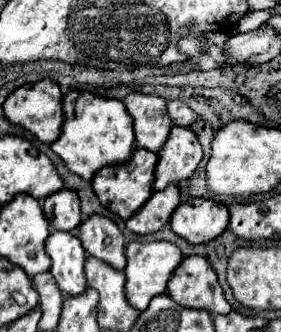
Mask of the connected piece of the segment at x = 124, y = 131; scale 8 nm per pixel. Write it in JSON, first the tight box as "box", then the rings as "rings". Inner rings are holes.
{"box":[50,89,134,181],"rings":[[[72,89],[62,99],[64,105],[64,125],[60,137],[50,145],[54,153],[62,157],[66,167],[90,181],[90,177],[104,165],[124,163],[134,151],[134,129],[132,117],[126,113],[126,107],[120,99],[104,99],[88,91]]]}

